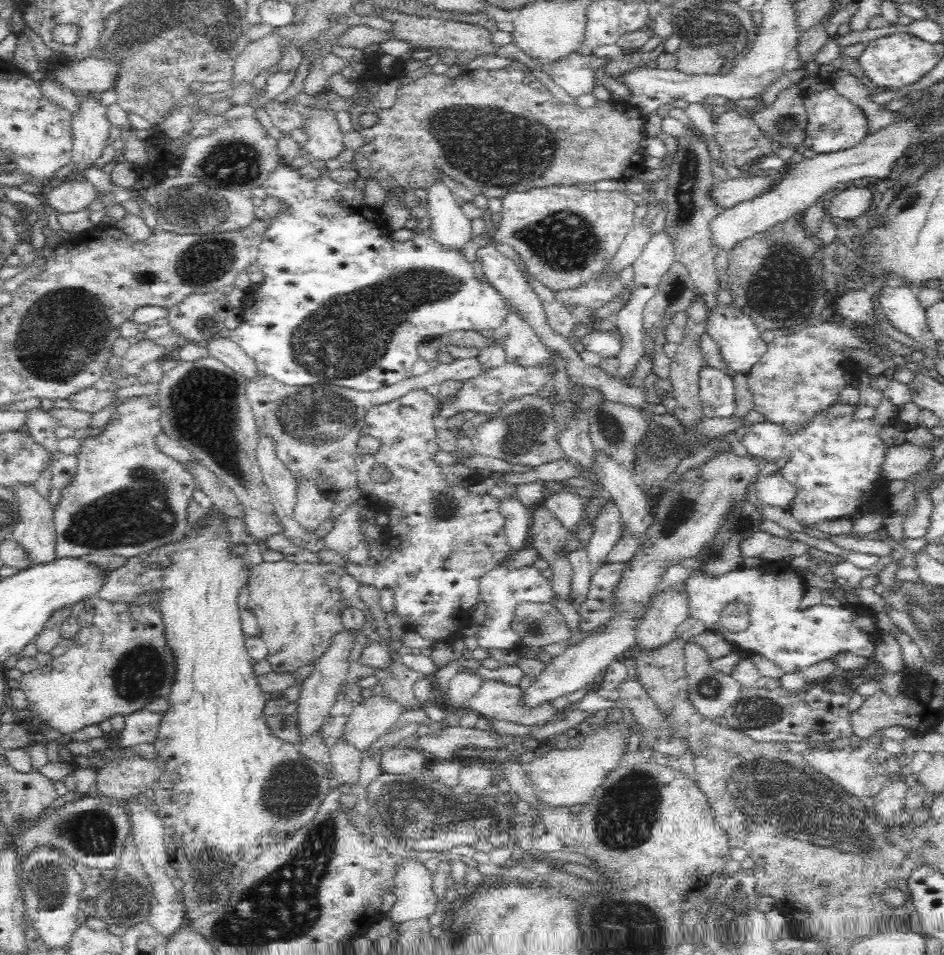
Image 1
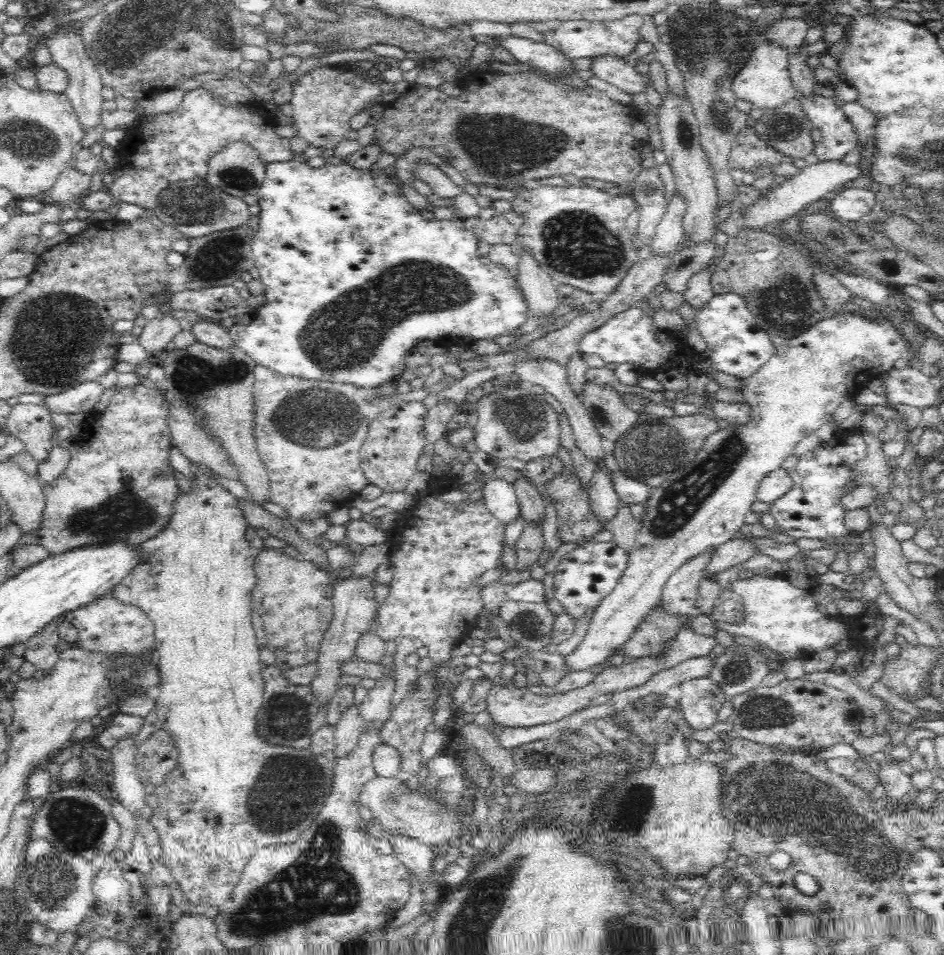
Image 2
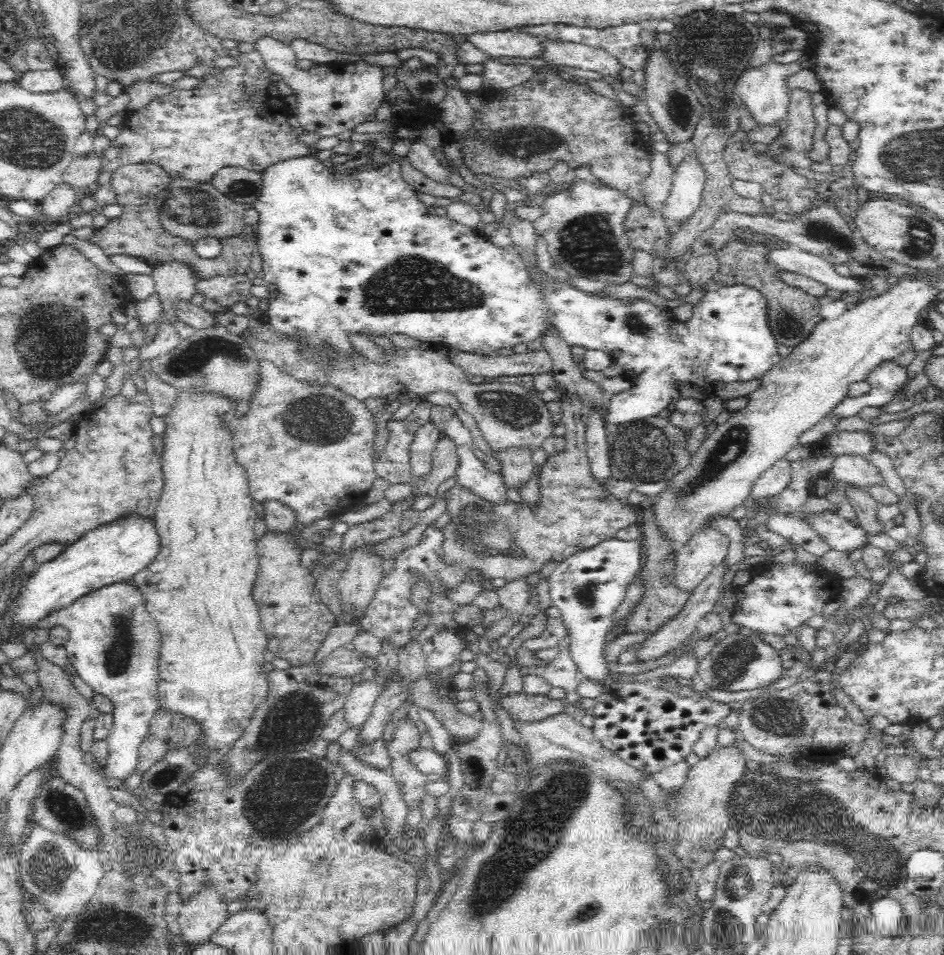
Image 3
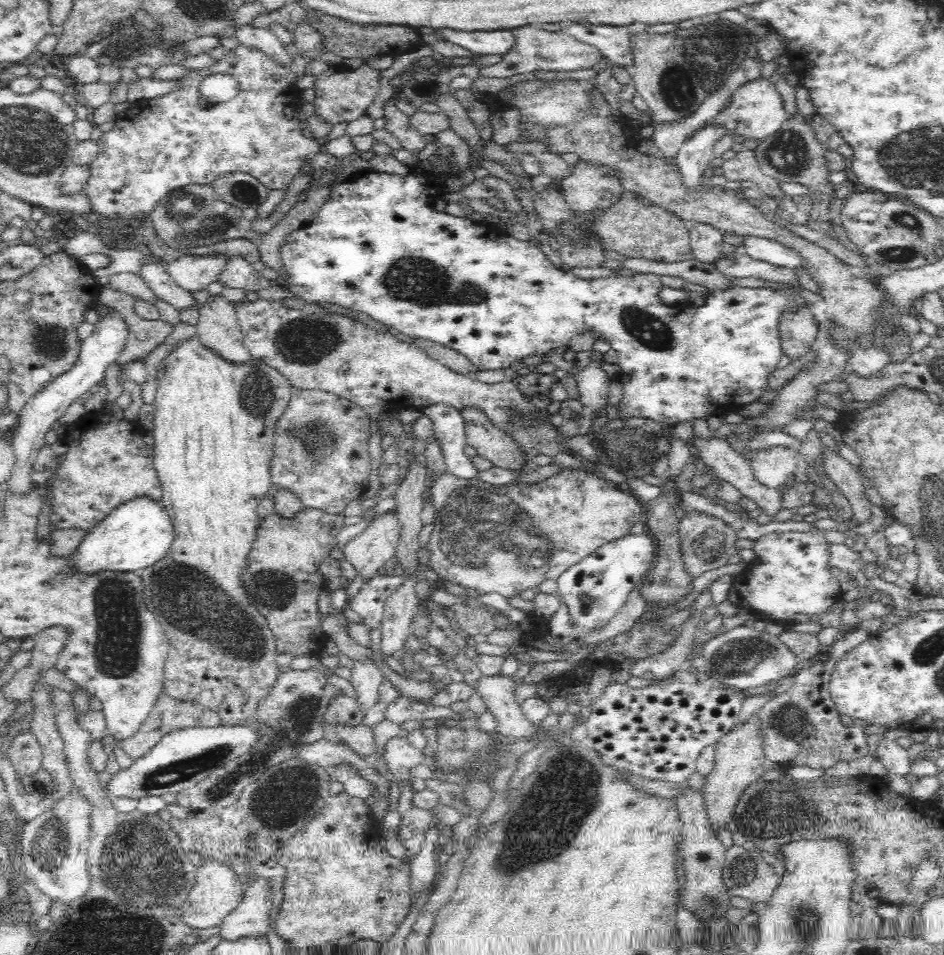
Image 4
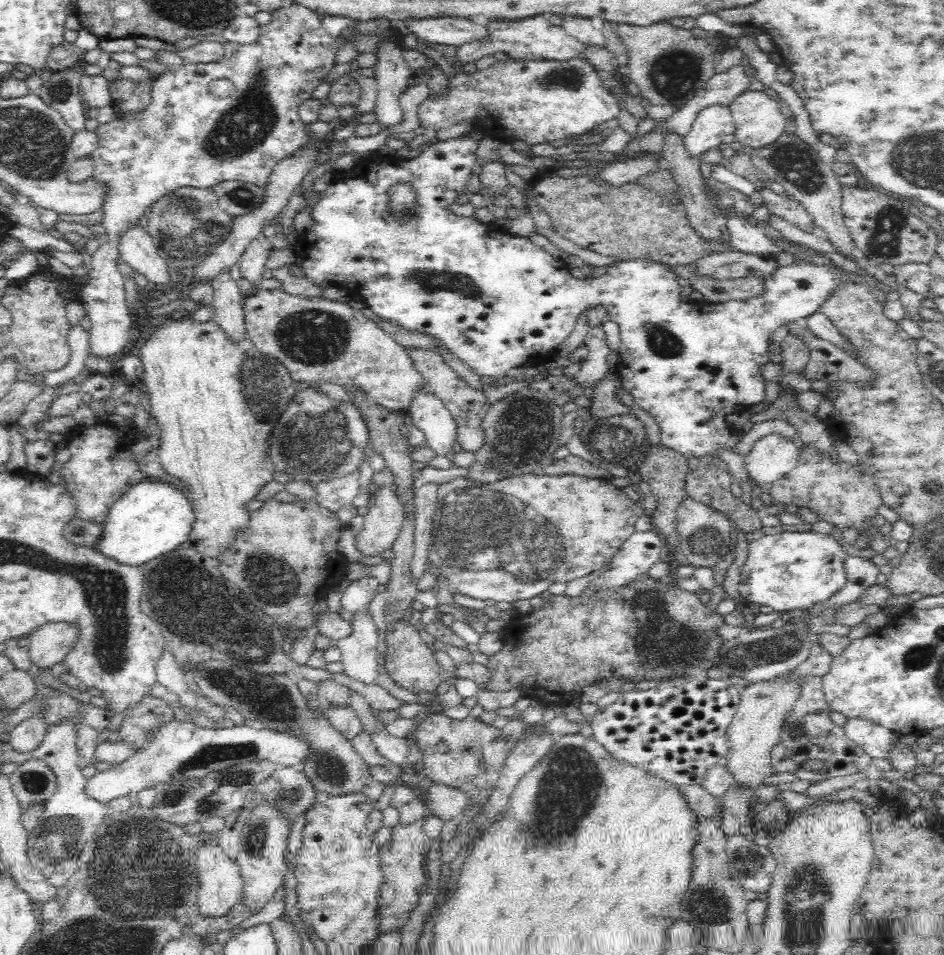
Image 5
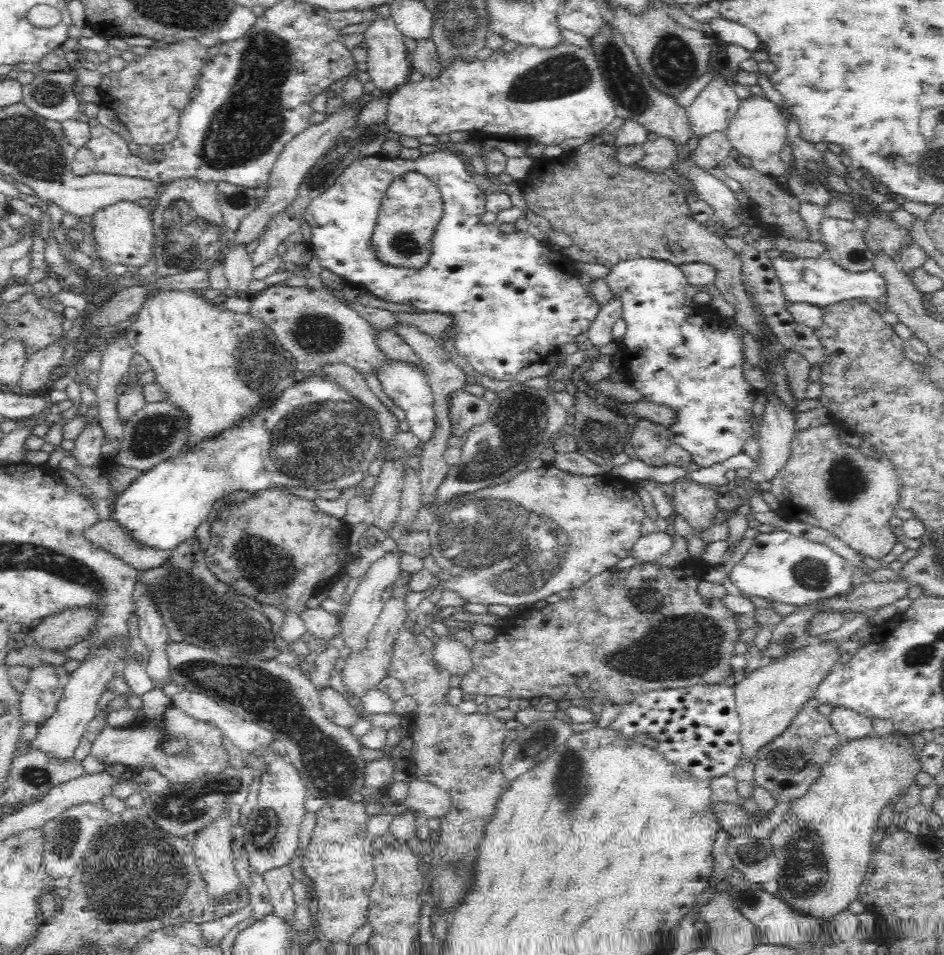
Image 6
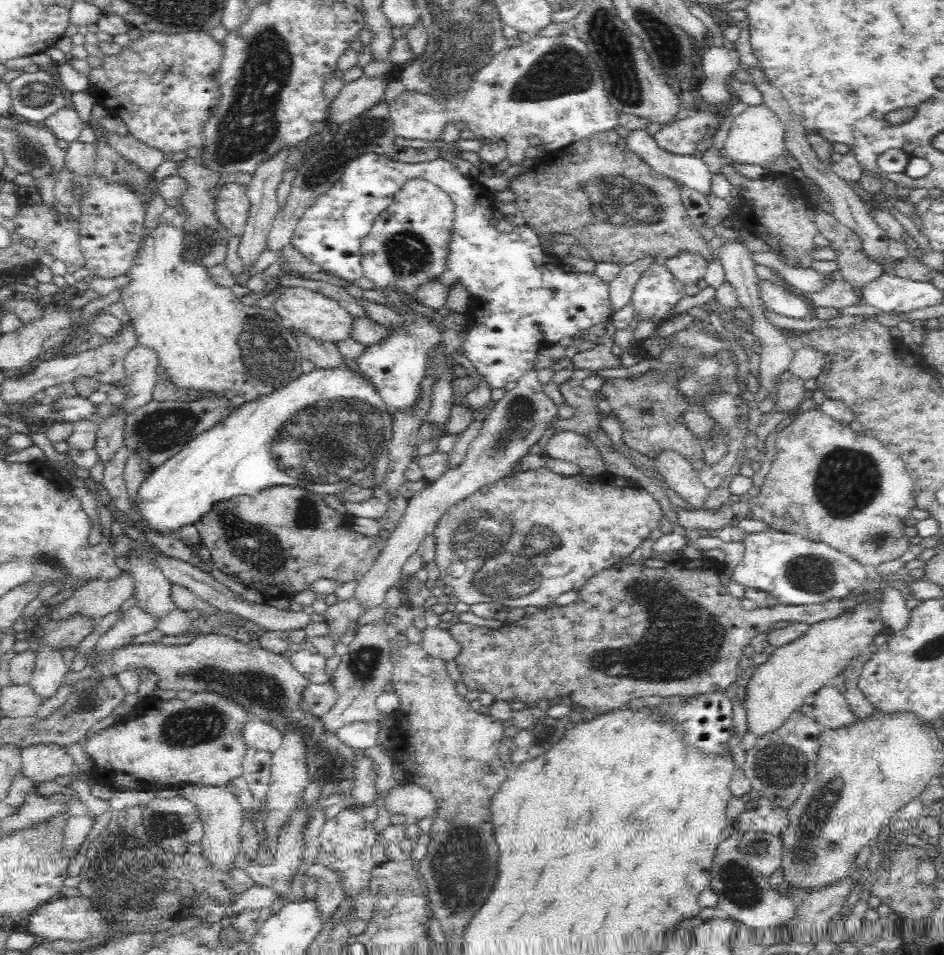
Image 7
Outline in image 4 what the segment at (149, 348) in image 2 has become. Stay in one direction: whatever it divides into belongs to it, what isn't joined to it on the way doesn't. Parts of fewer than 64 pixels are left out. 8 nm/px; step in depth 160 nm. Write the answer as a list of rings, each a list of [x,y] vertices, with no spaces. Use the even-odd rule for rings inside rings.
[[[181,256],[169,263],[161,262],[166,274],[182,290],[200,292],[217,280],[224,268],[226,260],[223,257]]]

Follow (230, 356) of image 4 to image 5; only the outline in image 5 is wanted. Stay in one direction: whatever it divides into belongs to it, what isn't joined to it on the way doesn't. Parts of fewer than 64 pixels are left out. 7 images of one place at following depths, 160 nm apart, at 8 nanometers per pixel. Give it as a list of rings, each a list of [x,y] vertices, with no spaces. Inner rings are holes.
[[[230,269],[222,272],[210,282],[213,288],[211,322],[217,326],[232,344],[240,344],[246,339],[246,325],[243,313],[243,295],[230,277]]]

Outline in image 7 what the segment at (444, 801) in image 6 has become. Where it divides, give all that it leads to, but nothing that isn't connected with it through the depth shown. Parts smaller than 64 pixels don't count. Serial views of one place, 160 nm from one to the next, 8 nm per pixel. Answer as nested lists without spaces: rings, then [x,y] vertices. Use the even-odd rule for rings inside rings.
[[[416,783],[399,784],[388,791],[385,808],[391,814],[403,814],[412,820],[428,818],[436,812],[438,801],[436,795],[426,787]]]

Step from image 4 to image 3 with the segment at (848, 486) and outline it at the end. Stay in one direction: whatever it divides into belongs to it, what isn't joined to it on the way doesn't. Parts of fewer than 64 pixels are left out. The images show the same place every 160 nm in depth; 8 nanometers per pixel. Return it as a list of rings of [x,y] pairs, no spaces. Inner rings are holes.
[[[850,486],[845,490],[845,496],[848,498],[852,509],[856,512],[858,524],[862,526],[870,536],[880,536],[880,534],[888,534],[888,530],[884,530],[884,522],[878,520],[879,502],[876,502],[864,490]]]

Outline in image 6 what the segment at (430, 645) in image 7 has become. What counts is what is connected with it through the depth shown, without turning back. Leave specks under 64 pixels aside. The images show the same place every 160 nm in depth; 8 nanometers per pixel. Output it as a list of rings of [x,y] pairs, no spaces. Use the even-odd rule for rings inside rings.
[[[438,635],[434,640],[432,655],[436,662],[451,676],[466,676],[472,672],[474,663],[470,651],[454,637]]]

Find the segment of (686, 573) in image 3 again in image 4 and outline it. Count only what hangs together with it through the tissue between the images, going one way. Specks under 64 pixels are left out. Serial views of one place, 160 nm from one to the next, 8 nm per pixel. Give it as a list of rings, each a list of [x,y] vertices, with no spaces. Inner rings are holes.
[[[689,512],[679,521],[678,532],[683,567],[692,580],[705,572],[725,566],[737,550],[735,546],[738,532],[722,519],[714,516]]]

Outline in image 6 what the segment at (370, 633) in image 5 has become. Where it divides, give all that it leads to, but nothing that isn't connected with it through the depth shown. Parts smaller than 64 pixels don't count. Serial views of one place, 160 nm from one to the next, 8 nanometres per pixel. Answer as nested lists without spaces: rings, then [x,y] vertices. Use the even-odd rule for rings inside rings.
[[[394,549],[385,555],[367,570],[359,586],[355,588],[350,602],[347,604],[347,612],[340,617],[342,632],[340,638],[344,640],[346,648],[350,648],[354,654],[362,654],[368,650],[368,636],[376,624],[376,620],[382,610],[383,601],[381,594],[398,578],[401,569],[400,551]]]

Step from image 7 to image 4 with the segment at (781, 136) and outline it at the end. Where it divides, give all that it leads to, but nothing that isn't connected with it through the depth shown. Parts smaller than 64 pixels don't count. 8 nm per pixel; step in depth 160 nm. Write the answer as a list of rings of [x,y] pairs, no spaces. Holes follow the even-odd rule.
[[[770,77],[754,79],[752,82],[740,86],[732,93],[731,99],[732,104],[729,107],[726,106],[724,110],[715,114],[714,118],[708,119],[698,128],[695,128],[688,138],[698,134],[698,132],[702,132],[708,126],[719,126],[734,132],[736,135],[761,141],[780,130],[783,122],[787,119],[781,95],[776,90],[774,84],[772,84]]]

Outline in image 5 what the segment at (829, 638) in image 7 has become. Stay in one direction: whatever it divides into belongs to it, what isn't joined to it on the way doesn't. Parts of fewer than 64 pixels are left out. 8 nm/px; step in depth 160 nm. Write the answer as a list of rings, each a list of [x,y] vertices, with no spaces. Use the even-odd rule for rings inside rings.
[[[788,674],[770,682],[750,683],[742,689],[738,712],[730,729],[726,731],[725,763],[723,766],[733,778],[731,786],[736,790],[758,790],[766,778],[775,774],[771,750],[779,741],[784,715],[792,710],[799,696],[798,677],[788,679]]]

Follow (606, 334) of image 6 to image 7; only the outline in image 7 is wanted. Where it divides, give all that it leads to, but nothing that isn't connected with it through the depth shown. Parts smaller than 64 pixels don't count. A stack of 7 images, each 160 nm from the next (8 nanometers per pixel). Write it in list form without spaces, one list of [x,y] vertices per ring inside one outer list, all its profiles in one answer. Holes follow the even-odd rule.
[[[642,258],[621,268],[618,276],[609,284],[609,310],[611,313],[605,316],[604,322],[612,321],[613,314],[631,302],[631,296],[641,272],[654,261],[659,260],[658,258]]]

